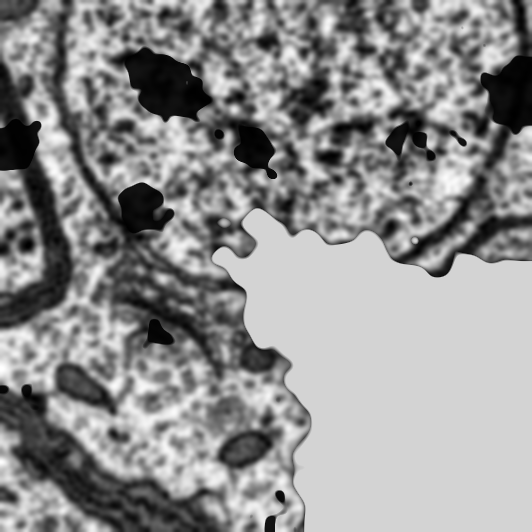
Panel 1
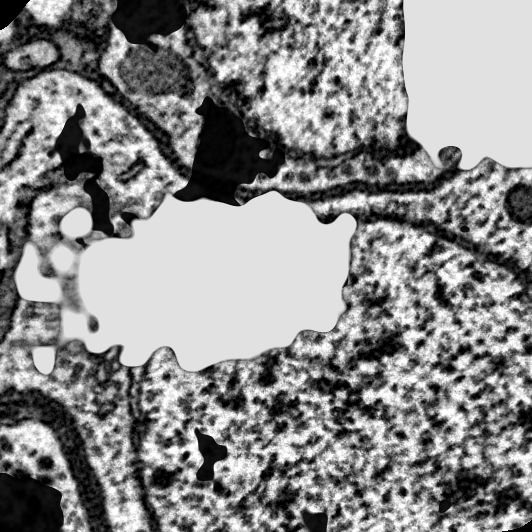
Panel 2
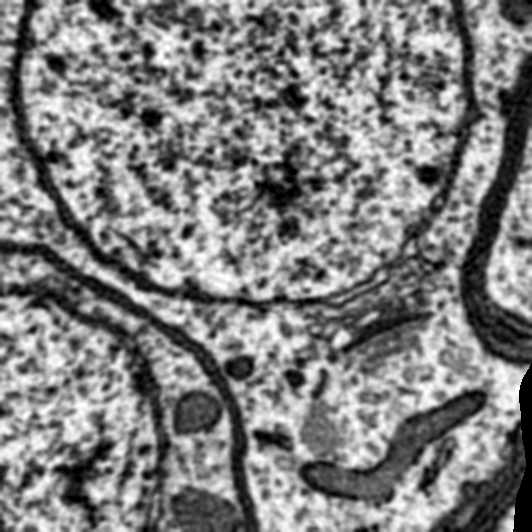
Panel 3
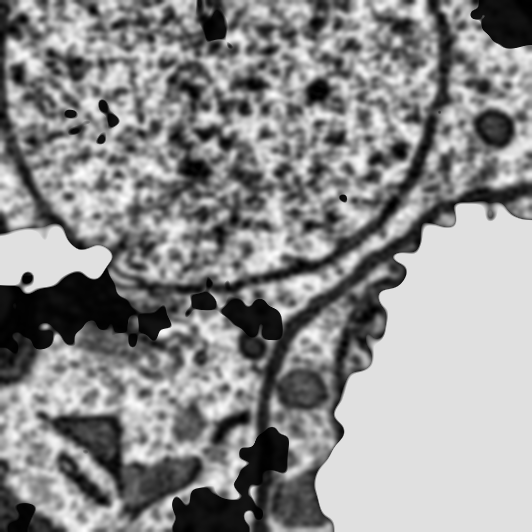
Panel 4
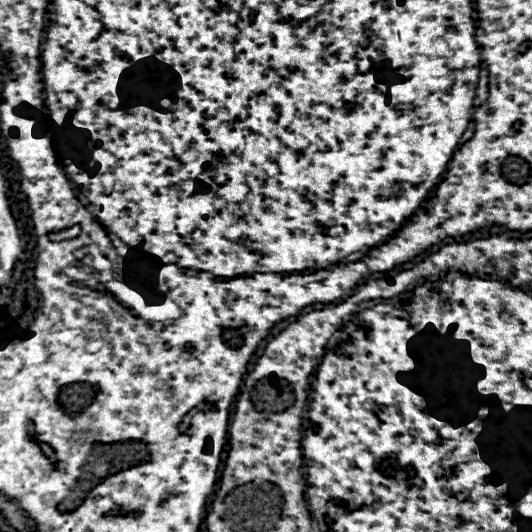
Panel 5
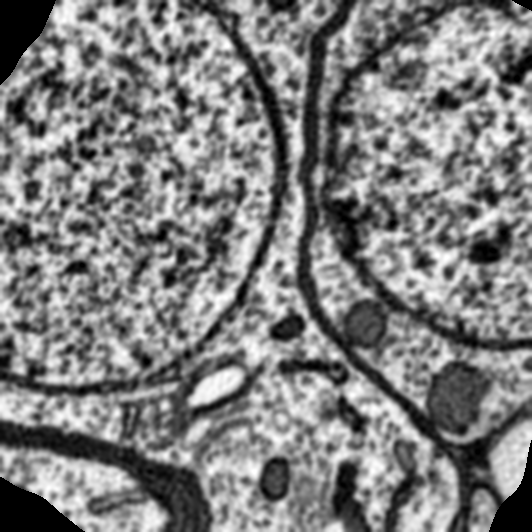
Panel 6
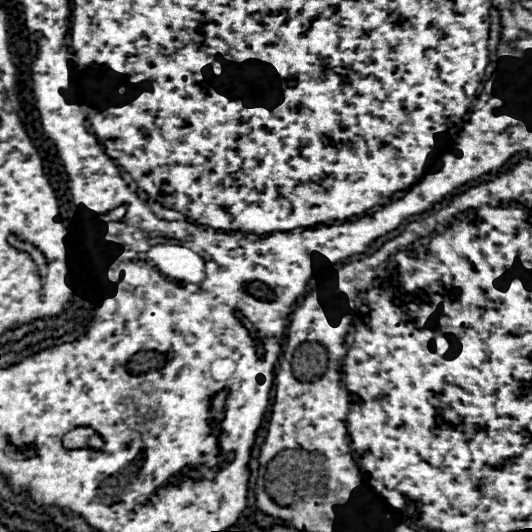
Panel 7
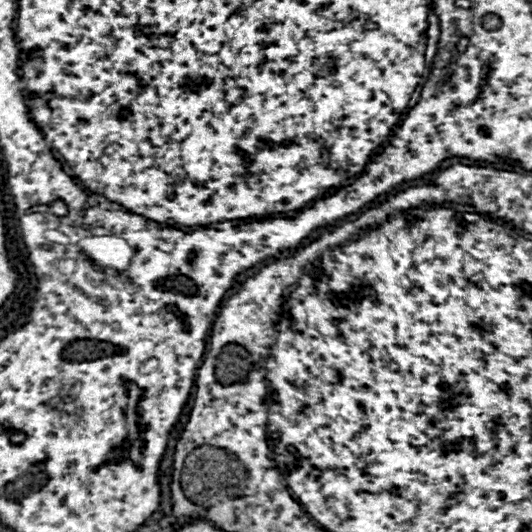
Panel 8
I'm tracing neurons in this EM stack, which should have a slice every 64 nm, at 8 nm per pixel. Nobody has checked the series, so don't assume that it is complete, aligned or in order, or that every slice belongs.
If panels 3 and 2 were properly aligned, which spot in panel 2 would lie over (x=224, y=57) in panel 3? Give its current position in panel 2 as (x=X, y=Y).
(x=398, y=451)

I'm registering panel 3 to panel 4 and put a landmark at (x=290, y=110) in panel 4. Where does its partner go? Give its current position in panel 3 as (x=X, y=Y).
(x=180, y=133)

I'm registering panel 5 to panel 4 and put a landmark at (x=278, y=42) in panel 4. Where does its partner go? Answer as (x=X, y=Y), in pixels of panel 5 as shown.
(x=320, y=48)

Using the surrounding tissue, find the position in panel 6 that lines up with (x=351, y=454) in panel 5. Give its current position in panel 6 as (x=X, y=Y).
(x=455, y=276)

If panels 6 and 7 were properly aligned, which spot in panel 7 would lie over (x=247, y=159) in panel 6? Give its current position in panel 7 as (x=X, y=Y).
(x=387, y=167)

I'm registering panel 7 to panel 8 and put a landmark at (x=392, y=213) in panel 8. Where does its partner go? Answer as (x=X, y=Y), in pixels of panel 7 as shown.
(x=460, y=208)

